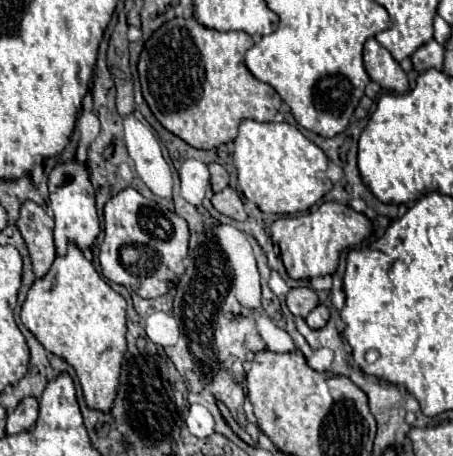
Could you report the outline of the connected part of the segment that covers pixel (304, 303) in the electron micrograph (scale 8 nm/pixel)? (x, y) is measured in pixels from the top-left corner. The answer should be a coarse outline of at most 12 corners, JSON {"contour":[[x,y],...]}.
{"contour":[[308,287],[290,289],[286,305],[292,315],[306,317],[318,297]]}

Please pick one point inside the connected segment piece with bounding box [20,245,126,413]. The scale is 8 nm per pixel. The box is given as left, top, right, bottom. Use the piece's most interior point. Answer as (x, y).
(73, 312)

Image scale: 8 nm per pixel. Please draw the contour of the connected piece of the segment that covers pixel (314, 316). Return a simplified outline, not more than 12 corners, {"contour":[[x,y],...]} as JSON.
{"contour":[[326,305],[318,307],[306,317],[312,329],[326,325],[330,317]]}

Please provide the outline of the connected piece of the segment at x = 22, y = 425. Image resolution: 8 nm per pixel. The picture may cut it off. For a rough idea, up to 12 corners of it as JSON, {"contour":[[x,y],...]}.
{"contour":[[32,397],[8,415],[6,435],[22,433],[38,417],[38,401]]}

